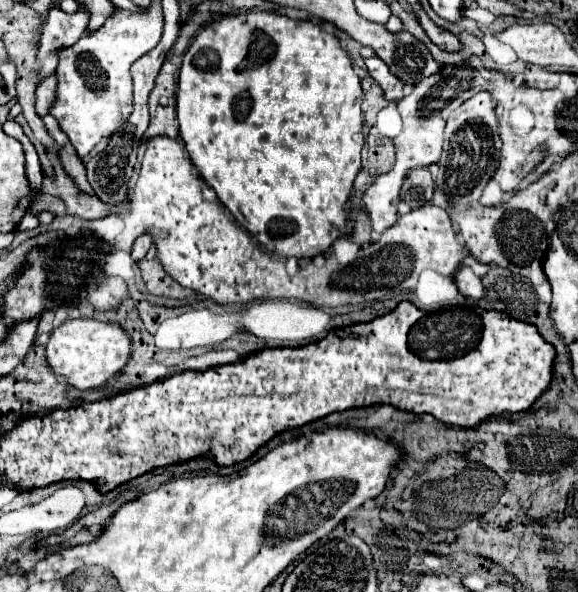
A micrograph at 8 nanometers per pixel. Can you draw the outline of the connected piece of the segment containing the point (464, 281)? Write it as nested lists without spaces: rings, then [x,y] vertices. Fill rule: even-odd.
[[[459,267],[457,273],[453,275],[455,279],[455,285],[457,289],[461,291],[461,295],[465,297],[471,297],[471,299],[481,299],[483,297],[483,285],[481,285],[481,279],[471,271],[471,267]]]

